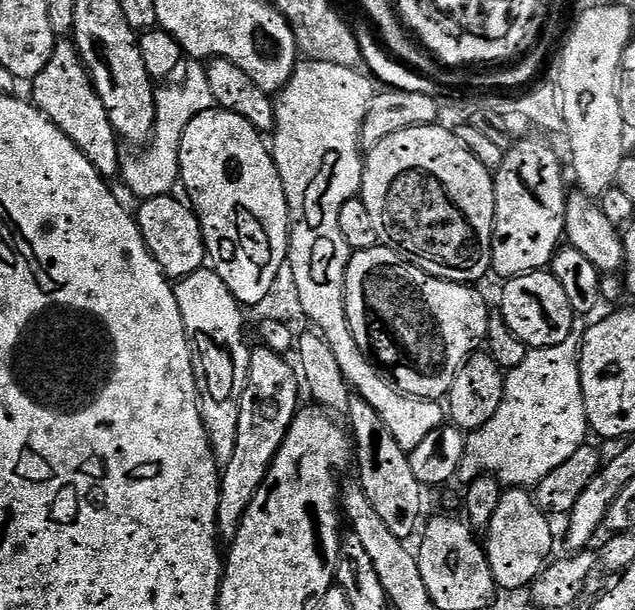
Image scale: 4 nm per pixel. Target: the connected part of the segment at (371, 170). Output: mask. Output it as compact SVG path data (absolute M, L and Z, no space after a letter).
M445 124L437 125L417 125L411 129L404 131L396 131L392 135L388 135L388 139L380 139L380 143L376 143L376 147L372 147L364 157L362 166L362 187L360 196L364 207L368 207L368 211L372 214L372 224L376 227L376 235L379 242L386 248L396 251L407 261L411 261L416 267L423 269L428 275L439 277L442 281L455 281L461 285L474 285L482 281L486 277L486 272L491 272L494 264L494 212L496 211L496 195L494 194L494 178L491 170L484 167L484 163L480 163L480 159L476 159L476 155L472 155L472 151L468 151L468 147L464 147L464 143L460 143L457 132L450 133L444 127Z

